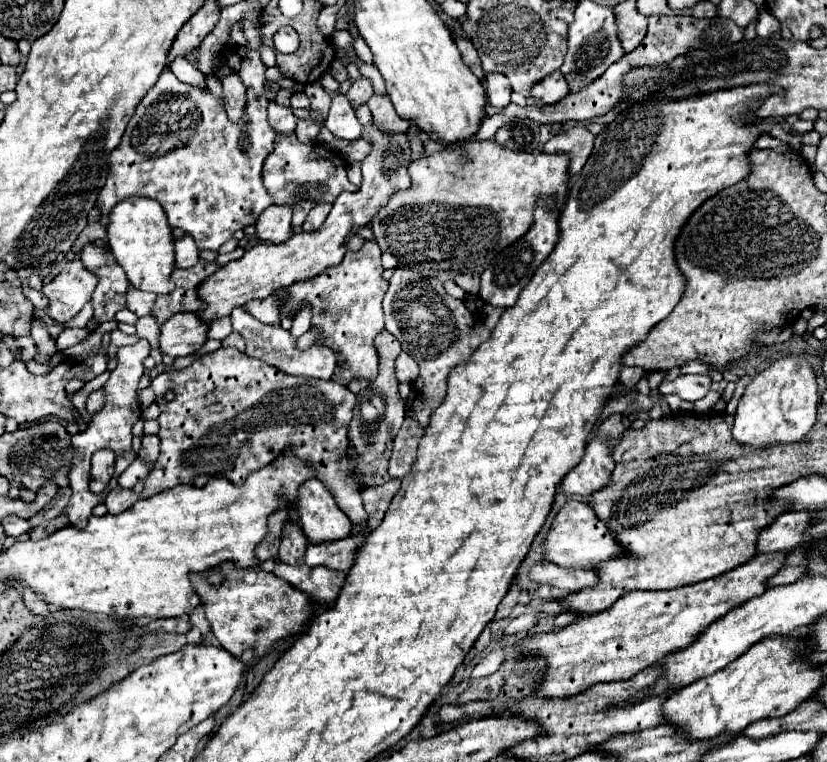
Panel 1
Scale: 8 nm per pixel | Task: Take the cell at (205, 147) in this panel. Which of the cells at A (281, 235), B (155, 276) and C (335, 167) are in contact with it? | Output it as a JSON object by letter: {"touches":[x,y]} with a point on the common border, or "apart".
{"A":{"touches":[262,212]},"B":{"touches":[148,198]},"C":{"touches":[262,169]}}

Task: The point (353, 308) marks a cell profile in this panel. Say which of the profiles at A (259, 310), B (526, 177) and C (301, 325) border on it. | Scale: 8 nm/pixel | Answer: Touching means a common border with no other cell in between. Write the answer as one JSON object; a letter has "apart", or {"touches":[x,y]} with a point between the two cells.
{"A":{"touches":[280,299]},"B":{"touches":[378,246]},"C":{"touches":[310,314]}}

